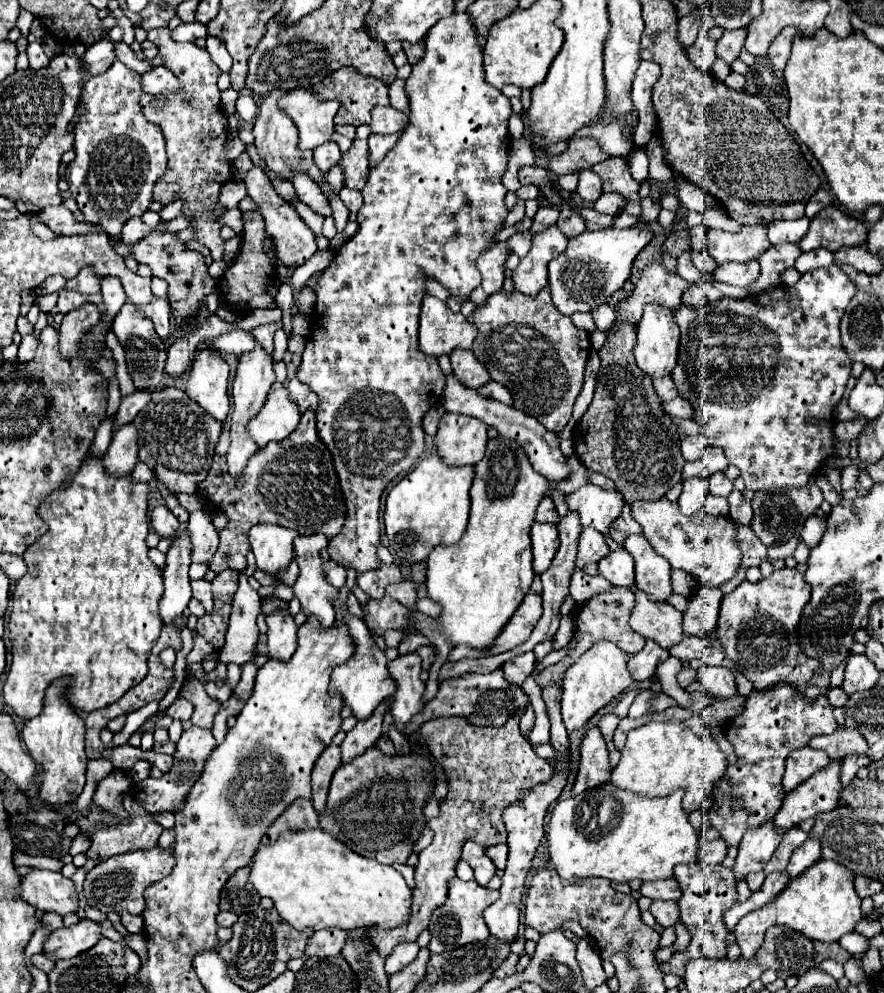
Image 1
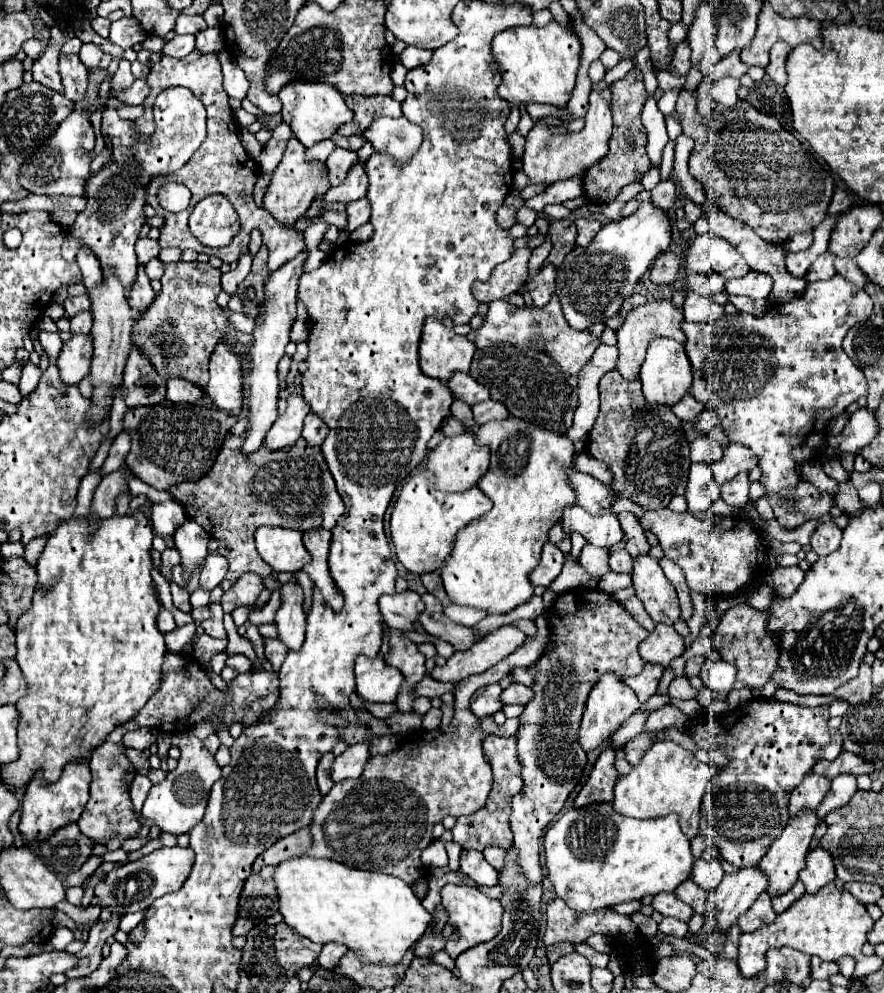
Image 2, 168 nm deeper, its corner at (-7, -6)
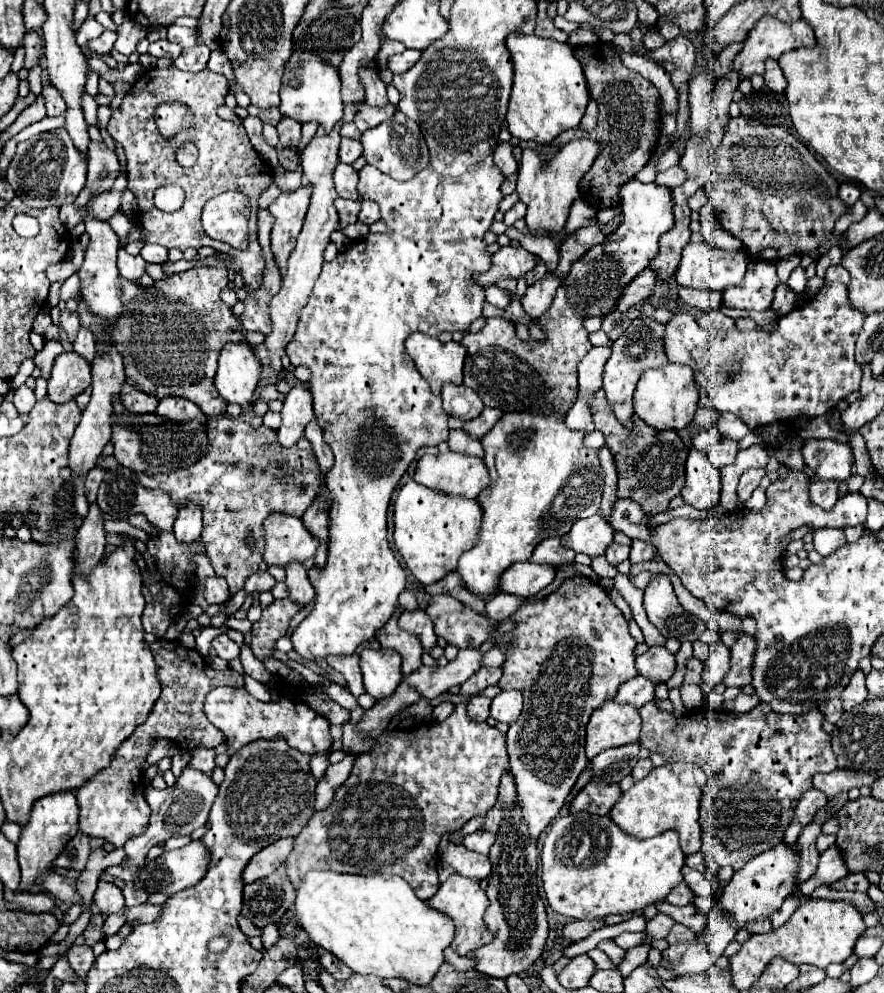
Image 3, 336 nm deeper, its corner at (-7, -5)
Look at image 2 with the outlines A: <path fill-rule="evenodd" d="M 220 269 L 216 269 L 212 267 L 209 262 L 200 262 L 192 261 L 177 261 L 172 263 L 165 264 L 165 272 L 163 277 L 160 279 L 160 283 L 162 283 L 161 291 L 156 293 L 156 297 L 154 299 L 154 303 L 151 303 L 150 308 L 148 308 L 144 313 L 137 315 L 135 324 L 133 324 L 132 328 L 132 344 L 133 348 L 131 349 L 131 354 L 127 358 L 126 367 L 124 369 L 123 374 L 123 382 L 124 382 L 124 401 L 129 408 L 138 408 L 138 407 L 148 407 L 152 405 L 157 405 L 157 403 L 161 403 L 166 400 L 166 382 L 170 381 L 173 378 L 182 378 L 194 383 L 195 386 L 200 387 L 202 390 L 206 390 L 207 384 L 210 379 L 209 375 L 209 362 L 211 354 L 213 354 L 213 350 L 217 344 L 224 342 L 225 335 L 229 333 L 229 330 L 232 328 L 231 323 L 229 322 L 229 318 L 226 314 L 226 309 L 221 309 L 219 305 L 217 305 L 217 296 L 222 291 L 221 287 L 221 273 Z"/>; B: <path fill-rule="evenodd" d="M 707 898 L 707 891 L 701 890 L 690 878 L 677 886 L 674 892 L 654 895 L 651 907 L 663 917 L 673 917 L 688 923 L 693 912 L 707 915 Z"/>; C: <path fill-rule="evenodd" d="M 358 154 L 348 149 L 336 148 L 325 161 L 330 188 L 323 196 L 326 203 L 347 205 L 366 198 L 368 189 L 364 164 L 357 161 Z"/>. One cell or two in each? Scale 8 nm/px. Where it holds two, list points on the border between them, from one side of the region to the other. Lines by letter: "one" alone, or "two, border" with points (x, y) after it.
A: two, border (133, 347), (149, 359), (150, 364), (166, 381)
B: two, border (674, 892), (680, 900), (685, 902), (694, 911)
C: two, border (356, 160), (342, 181), (337, 185), (330, 186)

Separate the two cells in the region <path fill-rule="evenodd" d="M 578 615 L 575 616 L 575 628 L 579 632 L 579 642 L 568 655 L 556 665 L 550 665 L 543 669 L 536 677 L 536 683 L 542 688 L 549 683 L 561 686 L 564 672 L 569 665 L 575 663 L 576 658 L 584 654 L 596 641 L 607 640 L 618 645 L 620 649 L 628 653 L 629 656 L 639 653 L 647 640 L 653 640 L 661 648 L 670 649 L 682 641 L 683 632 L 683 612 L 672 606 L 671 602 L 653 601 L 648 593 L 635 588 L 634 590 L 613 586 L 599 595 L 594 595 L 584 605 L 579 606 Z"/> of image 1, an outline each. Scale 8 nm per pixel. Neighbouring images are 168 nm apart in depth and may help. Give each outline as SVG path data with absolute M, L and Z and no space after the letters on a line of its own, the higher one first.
M613 586L599 595L594 595L589 601L586 601L584 605L579 606L578 615L575 616L575 628L579 632L579 642L576 647L568 653L568 655L556 665L550 665L543 669L536 677L536 683L542 688L549 683L555 683L561 686L564 672L568 669L569 665L575 663L576 658L584 654L588 649L591 649L592 645L596 644L596 641L607 640L612 641L613 644L618 645L620 649L628 653L629 656L639 653L644 645L646 639L636 633L629 625L630 614L635 605L634 590L621 588L621 586Z
M634 589L633 605L629 625L646 640L653 640L661 648L670 649L682 641L683 612L672 606L671 602L653 601L648 593Z

